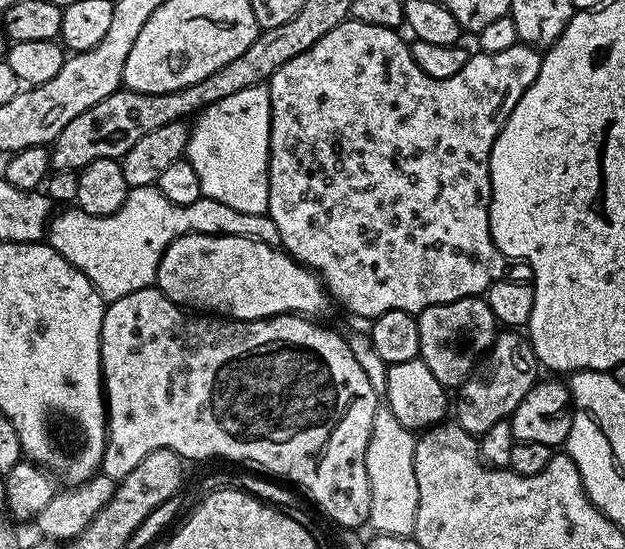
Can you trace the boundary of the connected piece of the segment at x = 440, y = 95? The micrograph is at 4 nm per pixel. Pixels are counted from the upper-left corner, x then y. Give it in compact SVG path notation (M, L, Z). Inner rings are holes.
M347 19L340 23L340 27L328 31L328 35L324 35L324 39L320 39L320 43L316 43L308 51L304 51L304 55L296 55L296 59L288 59L288 63L284 63L284 67L280 67L280 71L273 73L268 82L270 91L270 174L268 175L268 207L266 213L272 219L272 223L276 223L276 231L280 231L281 248L285 249L295 261L305 265L308 269L313 269L324 282L324 288L333 300L335 297L348 312L355 313L358 317L367 317L367 319L379 317L393 309L417 315L433 305L452 303L456 299L464 299L465 297L476 297L485 294L492 283L501 281L507 276L507 258L503 257L501 251L498 250L490 234L490 156L492 155L492 143L496 143L496 135L500 135L508 115L512 115L512 111L516 111L516 103L520 103L524 91L528 91L528 87L532 87L532 83L536 83L536 75L540 75L543 58L543 54L539 50L530 45L519 43L495 53L475 52L464 63L464 67L460 71L456 71L456 75L452 75L448 79L432 79L428 75L424 75L424 71L420 71L420 67L416 67L416 63L410 54L410 45L407 42L402 42L400 34L401 32L393 29L372 27L368 23Z

